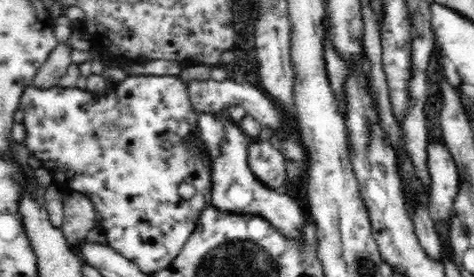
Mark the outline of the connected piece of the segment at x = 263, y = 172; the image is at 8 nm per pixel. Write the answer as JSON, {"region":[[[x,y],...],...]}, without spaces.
{"region":[[[254,140],[249,146],[248,166],[254,176],[271,189],[284,192],[286,161],[279,148],[269,140]]]}

